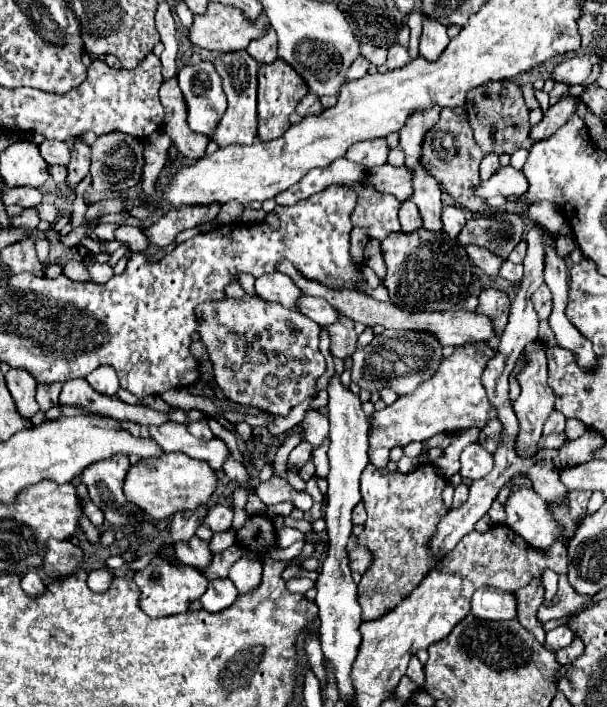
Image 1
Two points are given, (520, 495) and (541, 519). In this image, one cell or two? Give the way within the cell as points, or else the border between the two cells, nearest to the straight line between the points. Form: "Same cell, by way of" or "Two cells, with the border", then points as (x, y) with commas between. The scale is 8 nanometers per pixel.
Same cell, by way of (535, 513)

